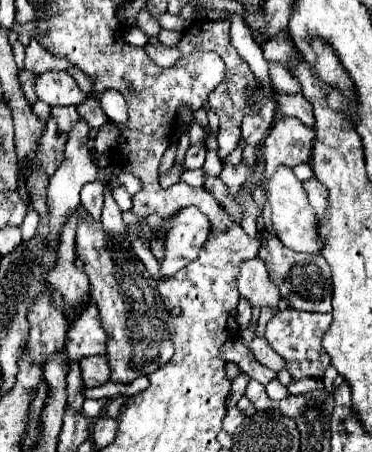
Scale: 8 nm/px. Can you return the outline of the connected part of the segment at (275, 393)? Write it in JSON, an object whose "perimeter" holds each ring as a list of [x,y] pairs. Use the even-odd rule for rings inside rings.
{"perimeter":[[[275,378],[275,380],[271,380],[271,382],[267,384],[267,394],[269,394],[271,400],[281,400],[281,398],[285,398],[289,392],[287,392],[287,388],[279,382],[279,378]]]}

